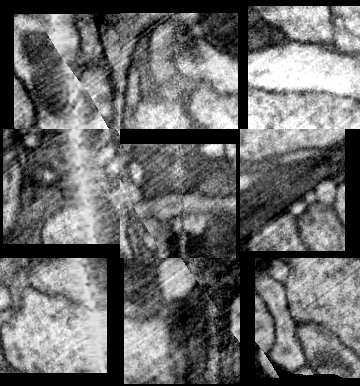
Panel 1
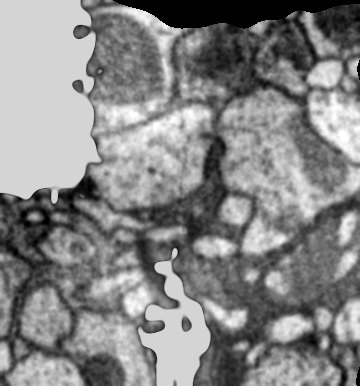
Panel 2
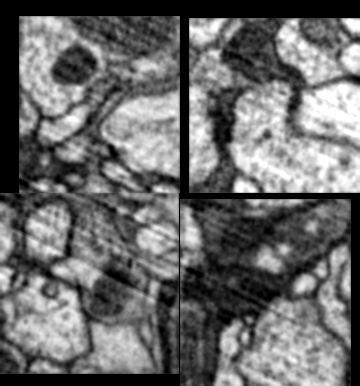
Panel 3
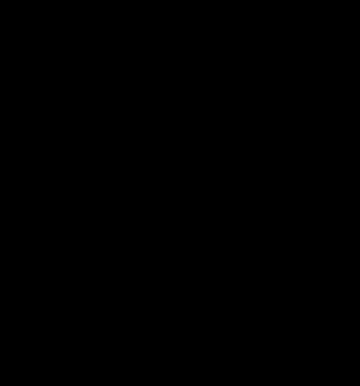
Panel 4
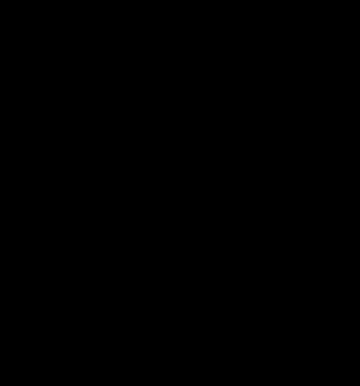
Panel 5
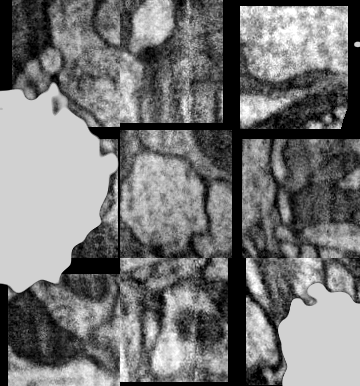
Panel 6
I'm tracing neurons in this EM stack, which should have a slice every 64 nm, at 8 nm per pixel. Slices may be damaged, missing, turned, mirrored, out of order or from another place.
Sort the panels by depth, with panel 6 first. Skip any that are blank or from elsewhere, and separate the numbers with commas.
6, 1, 3, 2

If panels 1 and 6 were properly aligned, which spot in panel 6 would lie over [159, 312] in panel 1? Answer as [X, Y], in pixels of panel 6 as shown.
[135, 56]

